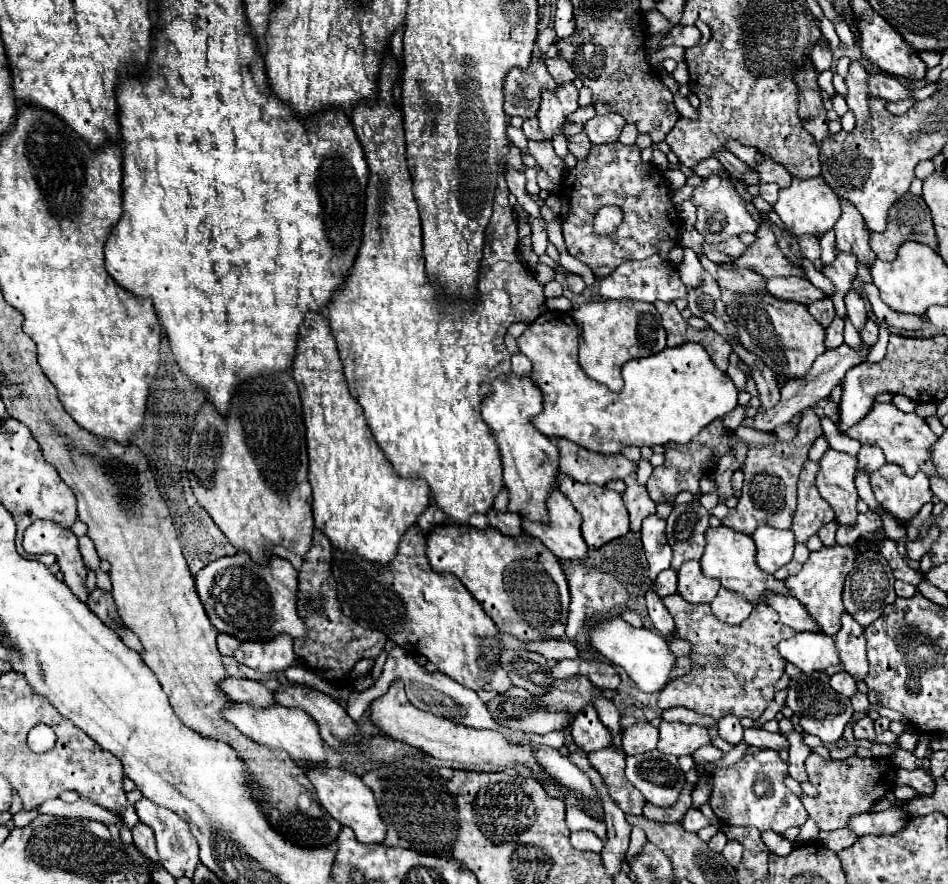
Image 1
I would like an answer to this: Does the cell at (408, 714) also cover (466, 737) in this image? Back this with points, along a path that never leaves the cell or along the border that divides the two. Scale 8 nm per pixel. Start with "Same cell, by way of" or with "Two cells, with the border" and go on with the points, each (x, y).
Same cell, by way of (436, 736)

